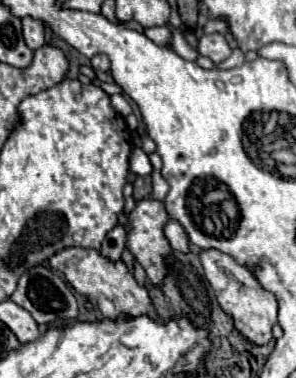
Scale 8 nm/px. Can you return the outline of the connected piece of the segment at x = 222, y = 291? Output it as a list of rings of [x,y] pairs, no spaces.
[[[201,251],[201,263],[221,309],[233,319],[241,337],[255,345],[267,345],[271,341],[271,327],[277,323],[277,297],[271,291],[265,291],[265,287],[261,287],[261,283],[243,265],[221,251]]]

